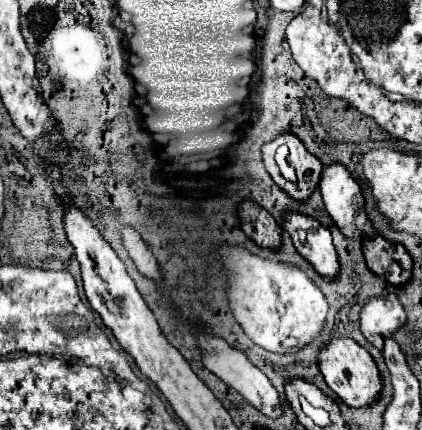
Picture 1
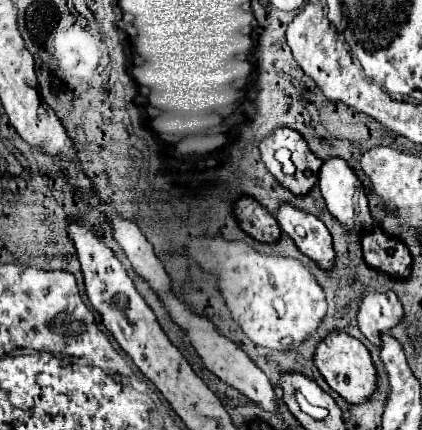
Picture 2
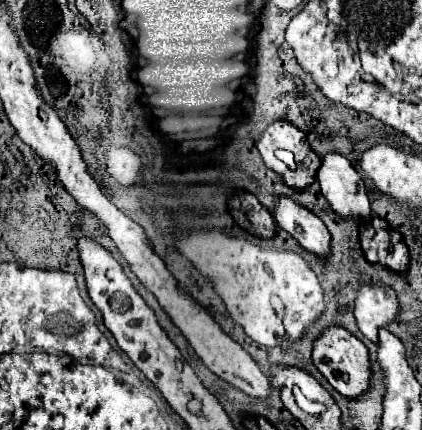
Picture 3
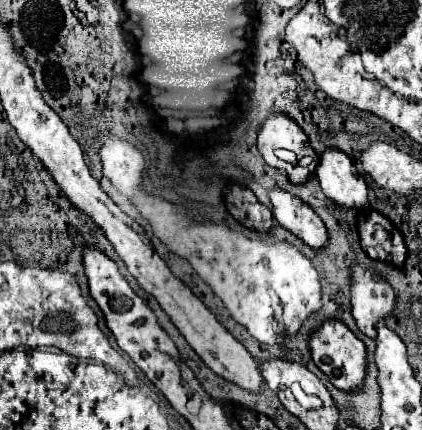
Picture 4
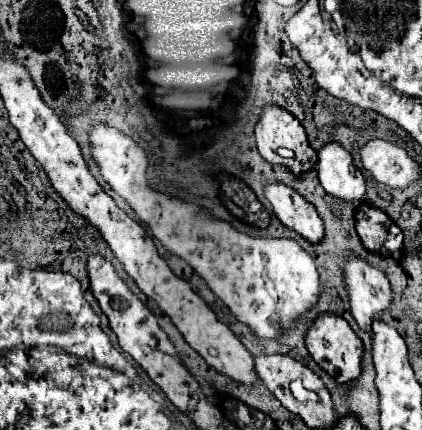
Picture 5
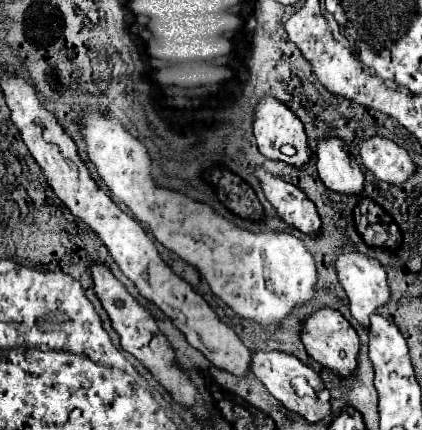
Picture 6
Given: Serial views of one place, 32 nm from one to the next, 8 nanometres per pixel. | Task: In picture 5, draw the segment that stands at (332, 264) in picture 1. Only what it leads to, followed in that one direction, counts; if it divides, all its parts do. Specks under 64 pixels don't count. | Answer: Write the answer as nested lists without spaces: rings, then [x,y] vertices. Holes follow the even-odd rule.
[[[284,184],[266,186],[266,198],[274,208],[274,216],[290,230],[300,234],[310,244],[320,244],[324,240],[324,224],[310,202]]]

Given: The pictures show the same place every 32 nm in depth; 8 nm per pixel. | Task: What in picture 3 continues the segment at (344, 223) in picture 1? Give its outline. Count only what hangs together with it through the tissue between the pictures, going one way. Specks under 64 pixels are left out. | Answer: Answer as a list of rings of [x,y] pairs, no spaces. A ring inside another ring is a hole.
[[[328,154],[322,158],[322,166],[318,170],[318,182],[324,198],[332,212],[336,212],[342,220],[370,222],[370,202],[364,188],[362,178],[354,170],[354,166],[340,154]]]

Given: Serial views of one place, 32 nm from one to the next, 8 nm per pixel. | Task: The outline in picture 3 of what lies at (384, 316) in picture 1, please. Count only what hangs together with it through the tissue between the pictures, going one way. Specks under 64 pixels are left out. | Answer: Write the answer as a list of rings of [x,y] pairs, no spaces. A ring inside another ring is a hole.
[[[360,284],[356,296],[354,316],[358,320],[360,332],[378,344],[378,330],[392,324],[400,314],[400,304],[392,288]]]

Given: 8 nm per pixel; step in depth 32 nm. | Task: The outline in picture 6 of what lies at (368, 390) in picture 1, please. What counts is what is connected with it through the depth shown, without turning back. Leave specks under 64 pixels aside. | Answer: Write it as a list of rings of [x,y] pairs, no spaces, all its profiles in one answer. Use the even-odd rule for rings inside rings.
[[[318,310],[316,314],[312,314],[302,330],[302,342],[306,346],[306,352],[324,368],[328,368],[330,372],[338,374],[340,378],[348,378],[352,376],[352,372],[356,372],[356,364],[358,364],[358,354],[360,354],[360,338],[356,334],[356,330],[350,326],[350,322],[338,312],[338,310]]]

